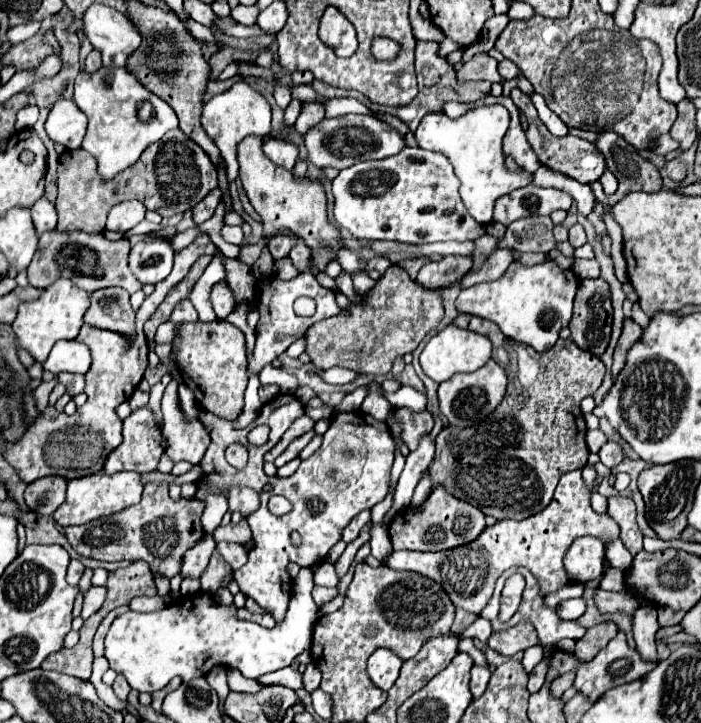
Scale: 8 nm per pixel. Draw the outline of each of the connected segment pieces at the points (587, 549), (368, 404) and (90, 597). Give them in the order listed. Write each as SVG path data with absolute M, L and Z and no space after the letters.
M594 536L576 538L564 558L566 572L578 582L590 582L594 578L600 578L604 550L603 542Z
M370 384L368 386L370 394L366 396L366 400L362 402L362 412L370 414L376 420L386 420L388 412L390 412L390 404L386 402L386 398L382 396L382 388L378 384Z
M90 586L90 590L84 592L84 606L82 606L82 618L90 618L96 610L100 610L102 602L106 598L106 588L104 586Z

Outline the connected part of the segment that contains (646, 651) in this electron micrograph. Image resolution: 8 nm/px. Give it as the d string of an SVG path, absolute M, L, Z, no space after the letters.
M640 606L632 614L632 636L636 642L636 650L646 662L656 660L656 642L654 634L658 630L658 620L656 620L656 610L652 606Z

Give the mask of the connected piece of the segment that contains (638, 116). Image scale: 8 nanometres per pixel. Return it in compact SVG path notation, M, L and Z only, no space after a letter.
M644 40L642 56L646 58L646 82L644 82L644 90L640 94L640 100L638 100L636 108L632 110L632 114L619 120L612 130L618 136L622 136L626 142L630 142L636 150L652 150L654 144L656 144L656 138L666 134L672 128L672 124L676 120L676 106L668 106L658 94L656 80L658 80L658 74L660 74L660 68L662 68L662 56L660 56L658 46L652 40Z

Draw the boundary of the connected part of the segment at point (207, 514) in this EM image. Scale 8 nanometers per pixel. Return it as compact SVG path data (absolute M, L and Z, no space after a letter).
M198 490L196 492L196 498L198 500L204 500L206 502L206 510L202 514L202 526L204 526L204 532L214 532L214 528L218 528L224 512L228 510L228 502L222 494L208 494L206 490Z

